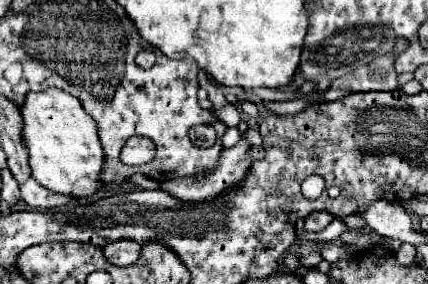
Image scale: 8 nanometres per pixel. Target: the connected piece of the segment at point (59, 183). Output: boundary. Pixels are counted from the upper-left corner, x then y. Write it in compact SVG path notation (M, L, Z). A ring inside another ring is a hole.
M50 88L44 92L28 92L24 102L20 104L20 114L22 114L22 142L26 150L30 152L30 170L32 178L42 184L44 188L52 192L62 192L62 194L74 194L76 198L92 196L100 186L100 170L102 170L102 146L98 140L98 130L96 122L82 110L82 104L76 96L62 92L58 88Z

